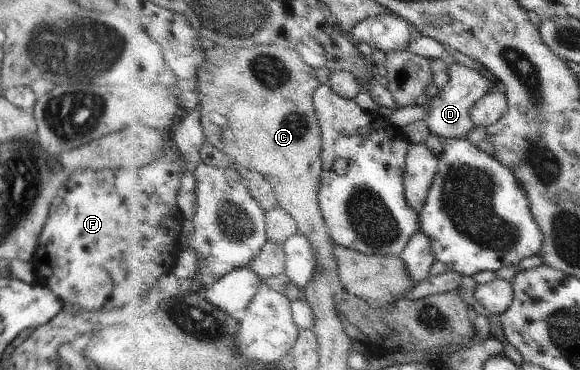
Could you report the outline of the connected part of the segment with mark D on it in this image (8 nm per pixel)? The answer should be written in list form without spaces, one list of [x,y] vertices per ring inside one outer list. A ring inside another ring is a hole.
[[[449,61],[448,68],[450,76],[448,84],[440,89],[440,93],[433,99],[429,100],[425,95],[420,97],[418,104],[429,107],[429,113],[424,120],[428,123],[432,134],[437,134],[448,140],[452,138],[465,139],[476,127],[471,119],[476,103],[491,93],[492,86],[502,85],[502,81],[488,69],[478,71],[468,65],[460,65],[451,61]]]

